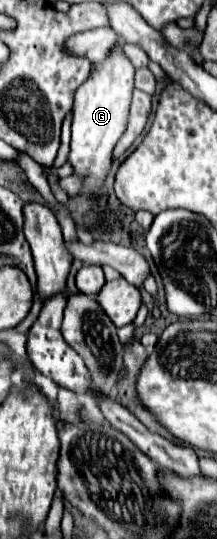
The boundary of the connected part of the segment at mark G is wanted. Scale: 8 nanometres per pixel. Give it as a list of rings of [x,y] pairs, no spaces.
[[[116,44],[108,56],[90,72],[86,82],[76,90],[72,108],[72,142],[68,160],[78,174],[84,176],[86,190],[96,190],[110,168],[110,156],[118,138],[126,130],[128,108],[134,90],[134,66],[124,54],[122,46]]]

